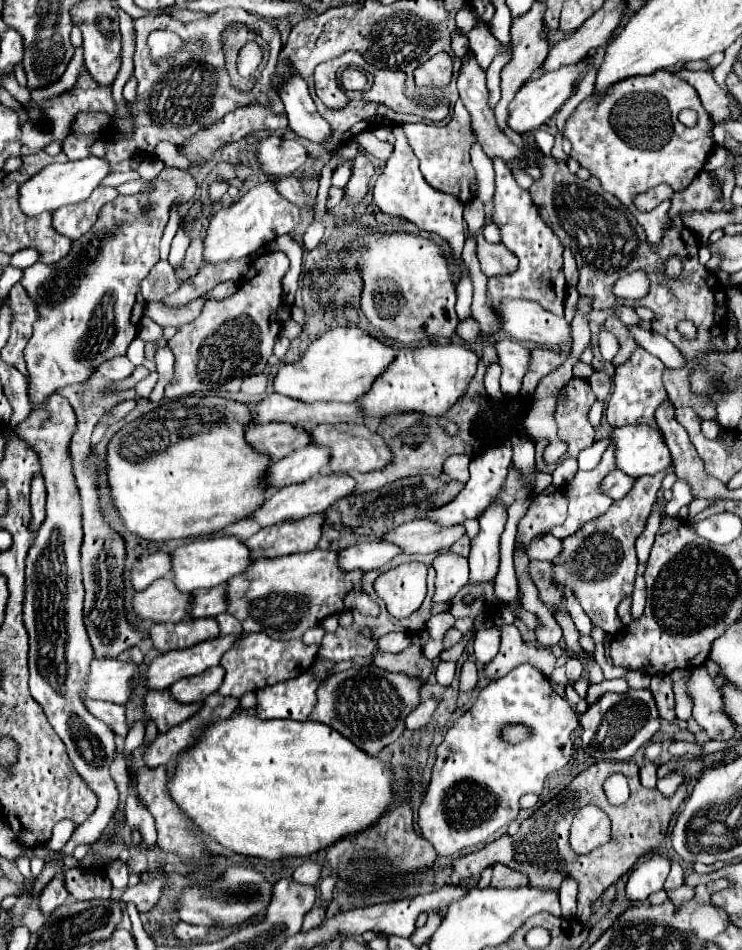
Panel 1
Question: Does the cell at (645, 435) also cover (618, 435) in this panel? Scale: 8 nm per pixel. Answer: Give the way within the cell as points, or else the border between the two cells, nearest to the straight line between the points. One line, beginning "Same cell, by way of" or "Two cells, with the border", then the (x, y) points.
Same cell, by way of (630, 442)

